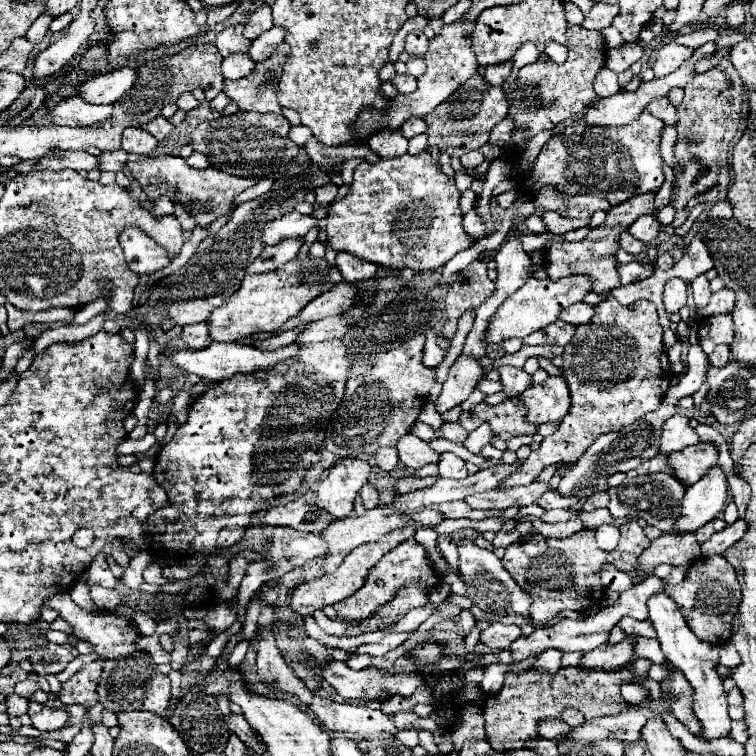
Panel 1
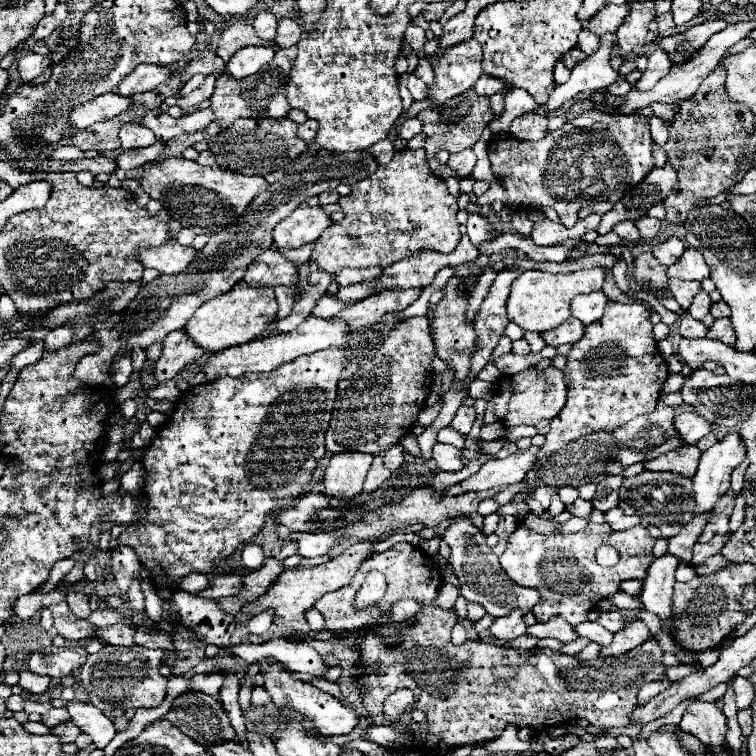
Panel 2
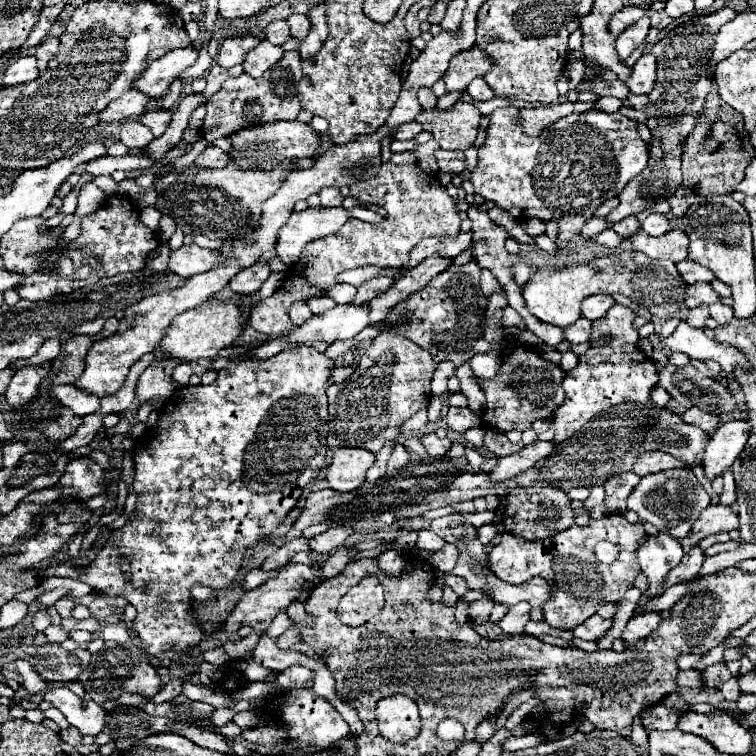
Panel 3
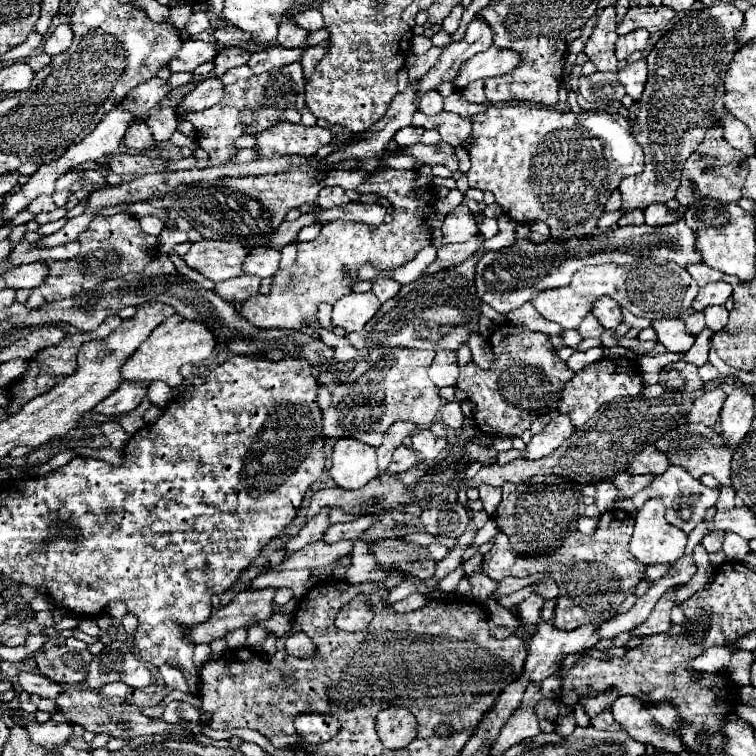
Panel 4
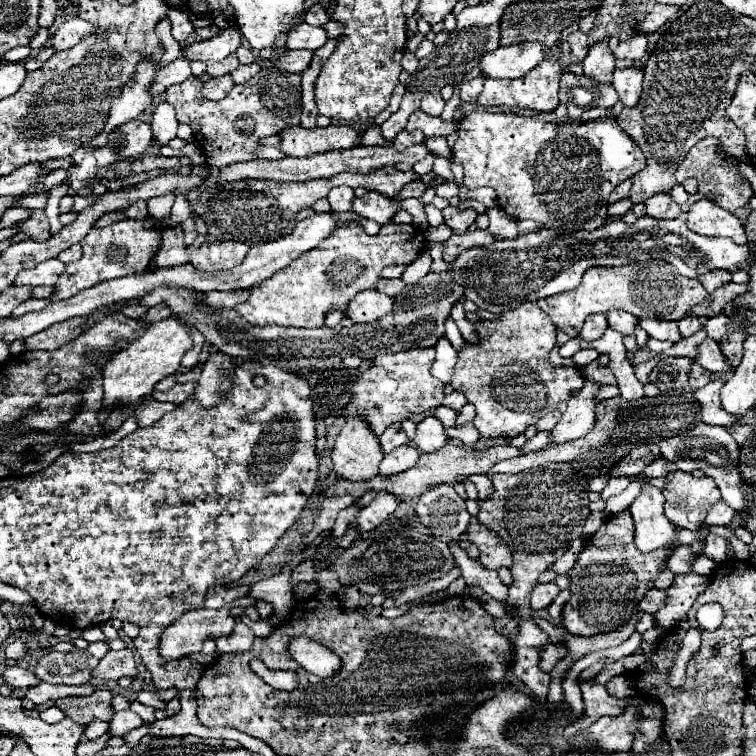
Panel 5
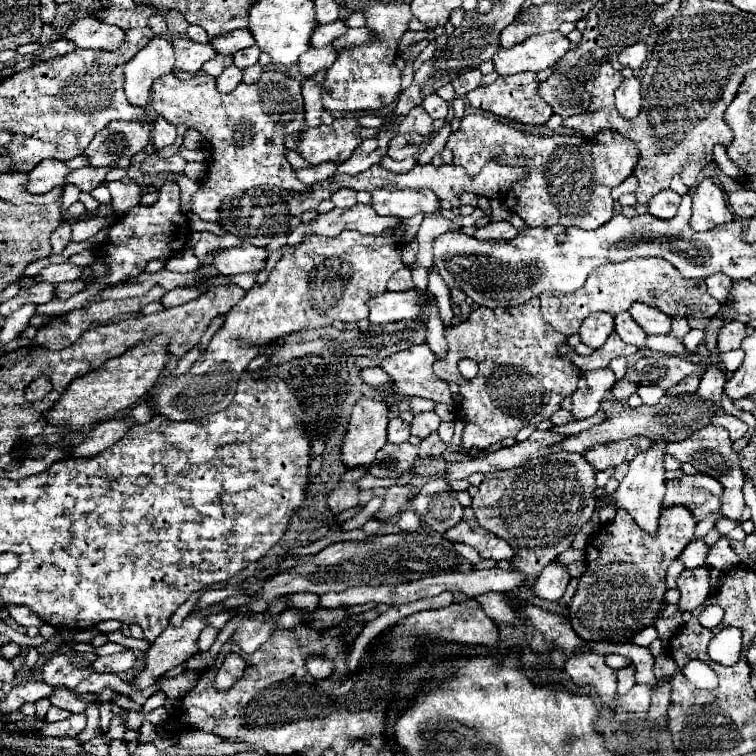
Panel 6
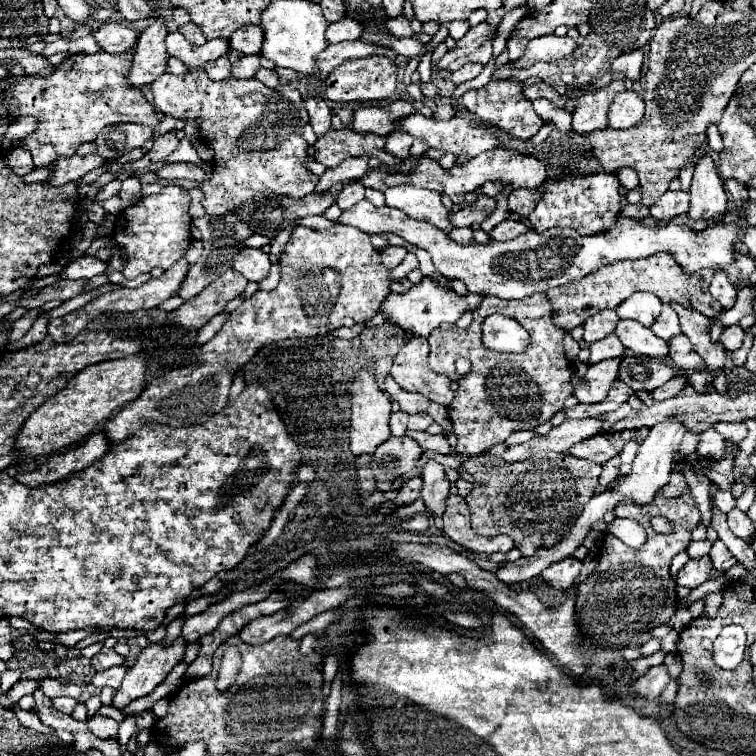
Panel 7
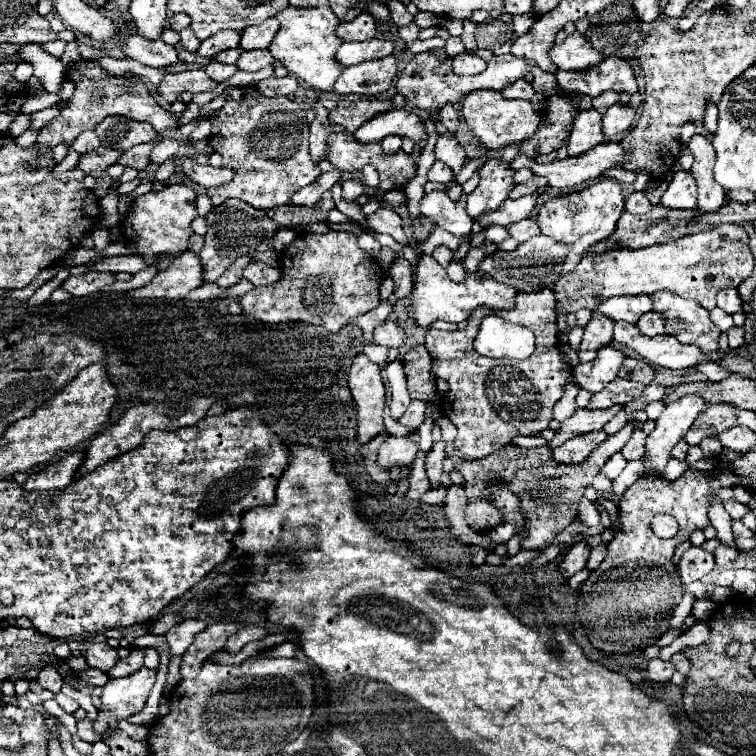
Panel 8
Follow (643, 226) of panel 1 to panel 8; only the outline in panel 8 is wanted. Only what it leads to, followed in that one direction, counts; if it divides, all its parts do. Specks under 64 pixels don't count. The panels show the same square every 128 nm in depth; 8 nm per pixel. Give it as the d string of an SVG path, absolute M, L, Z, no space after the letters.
M678 170L670 180L664 196L662 206L666 208L696 208L696 182L690 170Z

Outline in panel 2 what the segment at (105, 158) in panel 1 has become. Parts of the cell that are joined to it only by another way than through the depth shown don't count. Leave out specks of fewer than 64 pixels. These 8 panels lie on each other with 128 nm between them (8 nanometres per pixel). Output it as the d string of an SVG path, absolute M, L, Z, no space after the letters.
M154 142L152 146L146 146L146 148L126 150L122 156L116 158L118 168L132 170L132 168L142 168L146 164L152 164L152 162L156 162L162 156L164 148L166 148L166 142Z

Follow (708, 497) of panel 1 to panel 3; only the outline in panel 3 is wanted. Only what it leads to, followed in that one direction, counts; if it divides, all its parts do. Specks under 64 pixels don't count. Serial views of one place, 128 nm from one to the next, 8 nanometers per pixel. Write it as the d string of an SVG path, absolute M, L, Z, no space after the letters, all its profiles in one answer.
M728 420L716 428L702 458L708 480L716 478L728 466L732 466L732 462L744 450L748 436L750 436L748 420Z

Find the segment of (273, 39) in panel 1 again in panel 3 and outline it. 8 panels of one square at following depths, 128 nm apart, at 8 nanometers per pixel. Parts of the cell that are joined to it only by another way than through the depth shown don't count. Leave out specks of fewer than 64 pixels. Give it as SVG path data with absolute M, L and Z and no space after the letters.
M292 14L288 18L288 24L290 24L290 30L292 30L292 36L294 38L300 38L304 40L308 36L308 30L310 30L310 18L306 14Z

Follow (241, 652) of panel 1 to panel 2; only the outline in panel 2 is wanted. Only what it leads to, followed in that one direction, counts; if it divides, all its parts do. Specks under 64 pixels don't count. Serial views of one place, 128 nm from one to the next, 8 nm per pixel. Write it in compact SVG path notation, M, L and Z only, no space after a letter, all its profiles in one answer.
M227 671L225 674L226 680L220 690L220 698L222 698L222 704L224 704L230 720L232 720L232 726L234 726L236 734L240 736L240 746L242 748L248 748L248 740L244 738L244 734L248 732L248 728L246 728L246 722L244 722L242 712L240 712L240 706L238 706L240 681L233 671Z

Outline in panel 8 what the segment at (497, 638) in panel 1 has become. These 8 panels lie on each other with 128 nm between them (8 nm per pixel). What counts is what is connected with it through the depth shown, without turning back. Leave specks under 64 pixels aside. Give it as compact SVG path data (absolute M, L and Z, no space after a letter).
M582 540L570 546L570 550L562 556L562 560L558 562L558 572L568 580L572 574L584 568L586 562L588 562L588 544Z

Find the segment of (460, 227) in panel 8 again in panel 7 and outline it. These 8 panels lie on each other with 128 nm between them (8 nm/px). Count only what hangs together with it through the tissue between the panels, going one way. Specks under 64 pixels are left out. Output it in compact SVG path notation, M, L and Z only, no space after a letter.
M402 184L396 188L388 188L384 192L386 204L390 208L398 208L410 218L424 220L444 232L452 232L454 226L450 222L450 210L442 204L440 194L436 190L426 190L426 188L414 188L410 184Z

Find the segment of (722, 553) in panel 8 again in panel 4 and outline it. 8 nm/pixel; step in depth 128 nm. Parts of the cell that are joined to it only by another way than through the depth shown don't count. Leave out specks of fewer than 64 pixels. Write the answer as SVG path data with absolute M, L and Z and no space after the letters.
M714 530L712 534L706 534L702 538L702 544L704 544L706 552L718 552L718 550L722 550L722 540L724 540L724 534Z

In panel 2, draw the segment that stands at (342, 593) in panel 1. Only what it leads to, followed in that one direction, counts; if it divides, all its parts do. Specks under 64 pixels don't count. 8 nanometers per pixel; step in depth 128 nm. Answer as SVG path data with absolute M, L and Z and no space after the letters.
M364 540L364 542L356 542L350 548L346 548L338 558L332 558L324 564L318 566L306 566L306 568L286 568L278 574L276 582L266 590L266 594L262 594L260 598L256 598L254 602L248 602L242 606L242 612L248 616L260 614L264 610L274 610L274 624L284 624L288 628L294 628L298 632L310 632L310 626L304 620L304 610L312 608L312 604L326 592L338 590L346 584L350 584L354 572L358 570L360 562L366 560L372 554L372 542L374 540Z

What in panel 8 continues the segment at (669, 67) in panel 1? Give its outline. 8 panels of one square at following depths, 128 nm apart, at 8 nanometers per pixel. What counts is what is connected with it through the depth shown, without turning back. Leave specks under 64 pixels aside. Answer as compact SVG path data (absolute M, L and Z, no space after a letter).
M618 104L610 106L608 112L602 118L602 134L604 140L618 140L622 134L628 132L628 128L634 122L634 110L622 108Z

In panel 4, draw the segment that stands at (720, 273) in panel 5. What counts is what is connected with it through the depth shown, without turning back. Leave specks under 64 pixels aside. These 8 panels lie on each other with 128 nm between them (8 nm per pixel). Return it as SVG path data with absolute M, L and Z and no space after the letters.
M692 264L692 266L688 266L686 270L688 270L690 276L698 282L698 286L706 286L706 284L710 284L710 282L718 282L718 280L722 280L722 276L724 276L724 274L720 274L718 270L712 270L712 268L706 266L706 264Z

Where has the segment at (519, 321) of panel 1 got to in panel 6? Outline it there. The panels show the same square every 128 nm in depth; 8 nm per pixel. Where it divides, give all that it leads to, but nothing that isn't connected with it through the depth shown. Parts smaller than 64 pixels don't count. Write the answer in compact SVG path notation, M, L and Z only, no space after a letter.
M630 258L628 262L608 264L594 270L586 284L572 292L572 294L558 294L558 292L544 292L540 296L540 308L544 320L558 332L572 336L578 332L582 320L590 312L608 312L612 316L628 310L632 302L646 302L650 306L660 308L668 316L696 316L696 318L710 318L718 314L720 304L710 296L703 279L682 278L678 270L666 262L664 258Z

